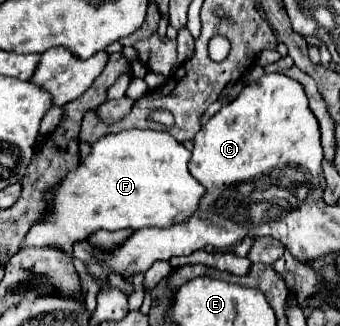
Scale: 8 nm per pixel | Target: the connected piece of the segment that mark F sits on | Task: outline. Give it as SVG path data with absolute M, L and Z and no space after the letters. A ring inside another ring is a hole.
M132 129L132 131L118 131L112 135L104 135L104 139L98 139L96 143L92 143L92 149L88 153L88 157L84 157L80 161L80 165L74 171L68 171L68 175L54 187L44 191L44 201L46 201L46 213L42 217L40 223L32 225L32 231L28 231L28 235L24 237L24 243L20 249L24 247L56 247L60 251L64 251L66 255L72 255L72 245L76 241L86 241L92 233L96 233L98 229L108 229L108 231L116 231L116 229L142 229L142 227L170 227L174 223L182 223L186 219L190 219L190 215L196 211L200 197L204 195L204 187L190 175L188 171L188 159L190 159L190 151L178 143L168 131L152 131L152 129Z

